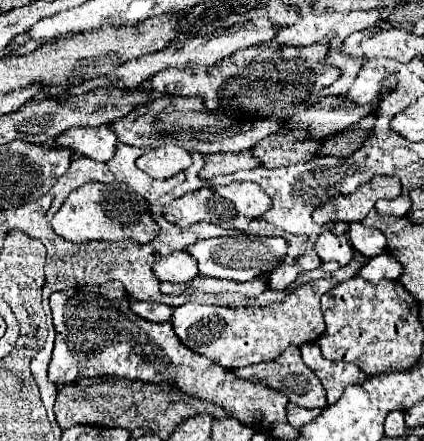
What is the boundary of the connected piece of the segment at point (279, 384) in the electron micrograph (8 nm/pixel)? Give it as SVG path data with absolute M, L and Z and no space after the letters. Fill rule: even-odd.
M288 349L286 353L282 353L282 357L274 359L274 361L268 361L268 363L258 363L258 365L250 365L250 367L240 367L240 369L230 369L236 377L242 377L242 379L248 379L248 381L262 381L266 383L268 387L280 391L282 395L288 397L290 403L296 403L298 407L306 407L306 409L314 409L314 407L326 407L326 391L320 383L320 379L314 375L314 371L310 371L302 357L300 357L300 351L298 349Z

